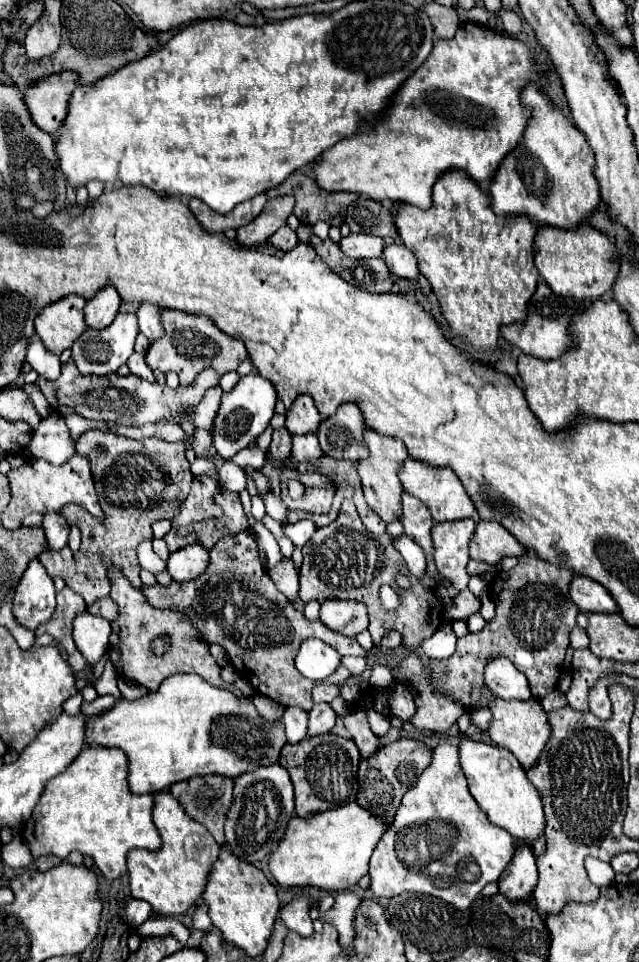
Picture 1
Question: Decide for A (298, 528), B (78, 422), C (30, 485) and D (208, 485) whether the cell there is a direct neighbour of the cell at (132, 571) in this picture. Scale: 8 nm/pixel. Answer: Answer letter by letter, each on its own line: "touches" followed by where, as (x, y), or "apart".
A: apart
B: touches (90, 430)
C: touches (95, 492)
D: touches (187, 496)

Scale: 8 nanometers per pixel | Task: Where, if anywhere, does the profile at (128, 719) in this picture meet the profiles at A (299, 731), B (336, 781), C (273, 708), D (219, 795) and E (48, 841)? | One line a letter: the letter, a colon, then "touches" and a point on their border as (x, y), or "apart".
A: touches (284, 730)
B: touches (281, 752)
C: touches (261, 714)
D: touches (201, 775)
E: touches (127, 766)

